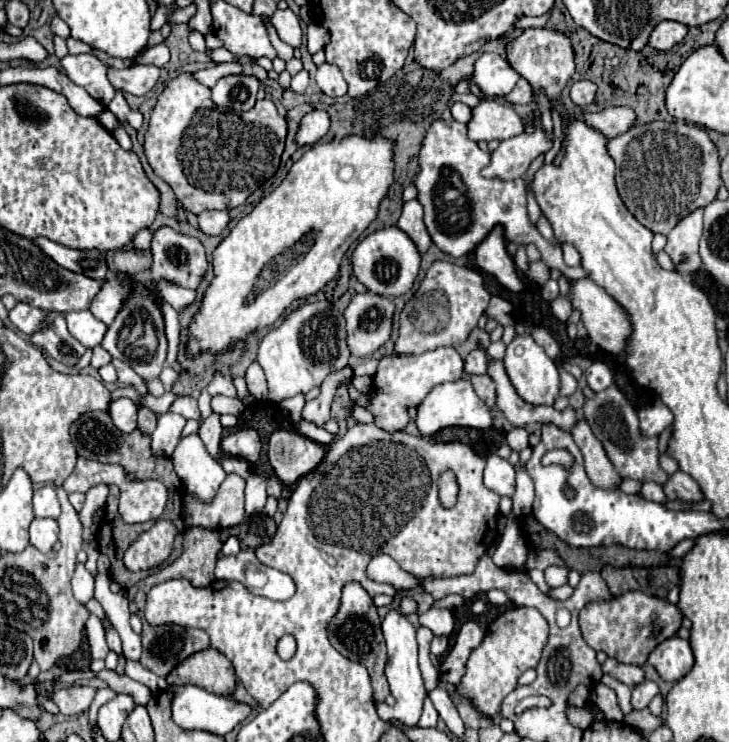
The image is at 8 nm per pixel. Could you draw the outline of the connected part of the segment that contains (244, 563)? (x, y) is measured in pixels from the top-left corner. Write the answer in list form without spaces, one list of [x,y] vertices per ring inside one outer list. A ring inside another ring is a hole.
[[[241,550],[237,556],[219,558],[215,578],[241,582],[249,592],[271,600],[287,600],[295,594],[293,580],[287,574],[261,564],[253,550]]]

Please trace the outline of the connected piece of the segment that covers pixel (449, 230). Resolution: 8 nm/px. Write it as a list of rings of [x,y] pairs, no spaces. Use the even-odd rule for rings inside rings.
[[[437,118],[433,126],[429,126],[421,152],[419,152],[419,174],[415,178],[415,186],[419,190],[417,200],[425,208],[425,226],[437,244],[437,248],[453,258],[469,254],[479,242],[487,238],[493,226],[503,226],[505,236],[509,236],[515,244],[533,242],[543,262],[549,268],[557,268],[565,272],[569,278],[585,278],[581,268],[569,268],[563,262],[561,248],[551,246],[537,230],[529,224],[527,218],[527,192],[525,180],[485,180],[481,170],[489,164],[489,154],[481,152],[477,142],[467,138],[467,126],[457,120]]]

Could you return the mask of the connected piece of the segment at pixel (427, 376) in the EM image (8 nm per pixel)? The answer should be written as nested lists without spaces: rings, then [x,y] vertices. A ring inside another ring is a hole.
[[[451,346],[435,348],[419,356],[383,356],[373,382],[373,404],[367,406],[375,414],[375,424],[387,432],[397,432],[407,426],[409,406],[419,406],[419,402],[439,384],[455,382],[463,376],[463,358]]]

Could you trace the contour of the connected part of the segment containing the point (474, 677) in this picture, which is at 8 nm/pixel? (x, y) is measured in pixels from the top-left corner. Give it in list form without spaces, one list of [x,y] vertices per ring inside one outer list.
[[[526,606],[509,608],[491,622],[483,642],[473,650],[467,670],[455,686],[455,694],[469,702],[479,714],[487,718],[497,716],[501,712],[503,698],[517,686],[519,676],[527,668],[535,668],[539,664],[548,636],[548,622],[537,609]]]

